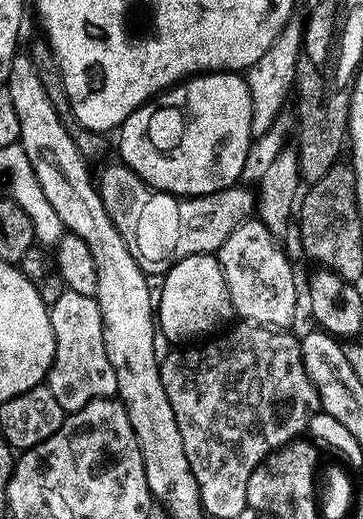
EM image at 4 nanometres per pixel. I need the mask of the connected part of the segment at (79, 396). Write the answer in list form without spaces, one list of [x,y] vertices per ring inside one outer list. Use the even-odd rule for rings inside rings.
[[[63,290],[60,298],[49,305],[49,310],[56,350],[44,384],[52,390],[64,412],[69,414],[88,406],[88,402],[93,400],[113,397],[118,390],[116,370],[112,370],[108,350],[104,350],[104,322],[100,318],[97,299]]]

